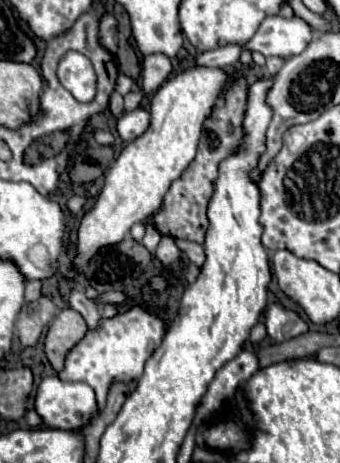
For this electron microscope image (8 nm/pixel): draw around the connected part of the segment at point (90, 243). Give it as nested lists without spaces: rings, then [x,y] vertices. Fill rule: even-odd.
[[[209,66],[187,68],[159,86],[151,98],[151,124],[147,132],[129,142],[119,158],[115,158],[105,172],[105,186],[97,196],[95,206],[81,220],[77,238],[79,256],[73,274],[77,274],[99,248],[121,242],[135,222],[145,222],[159,210],[171,182],[195,160],[203,122],[211,116],[211,110],[219,104],[217,100],[225,94],[227,86],[229,74],[223,68]]]

